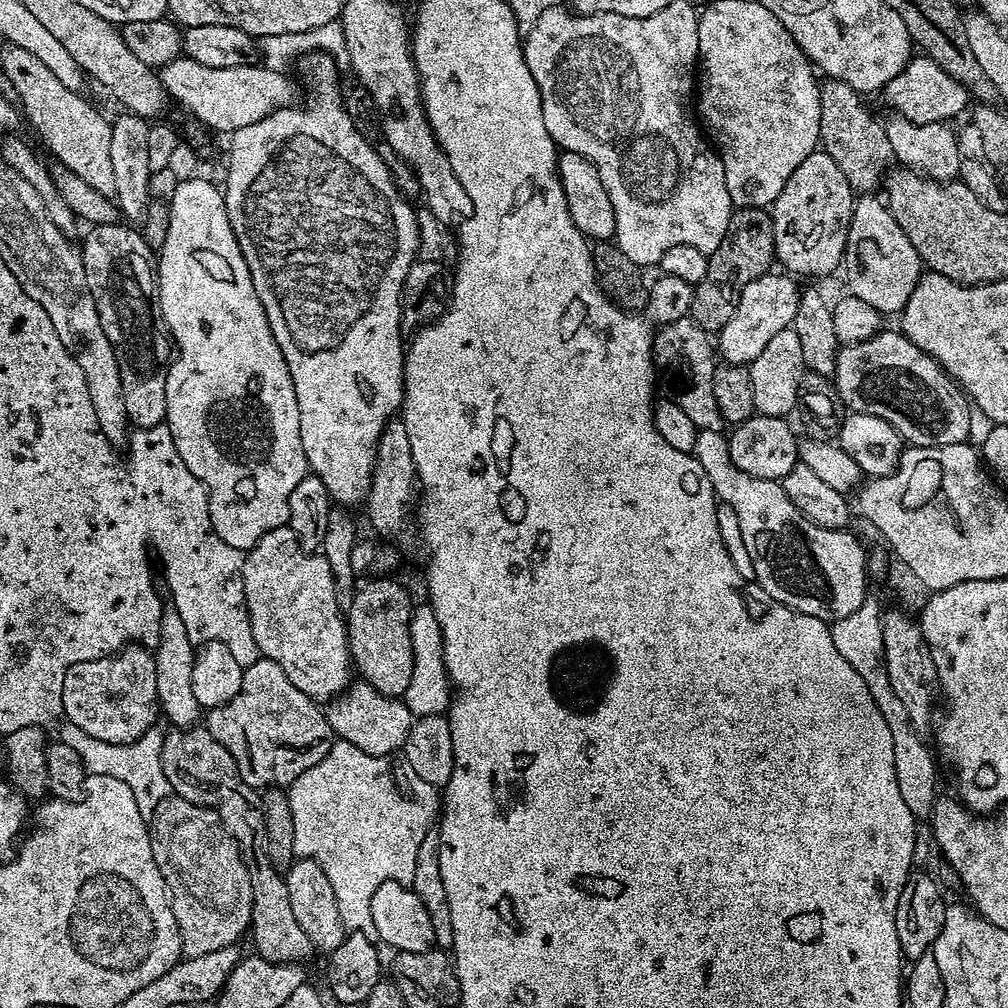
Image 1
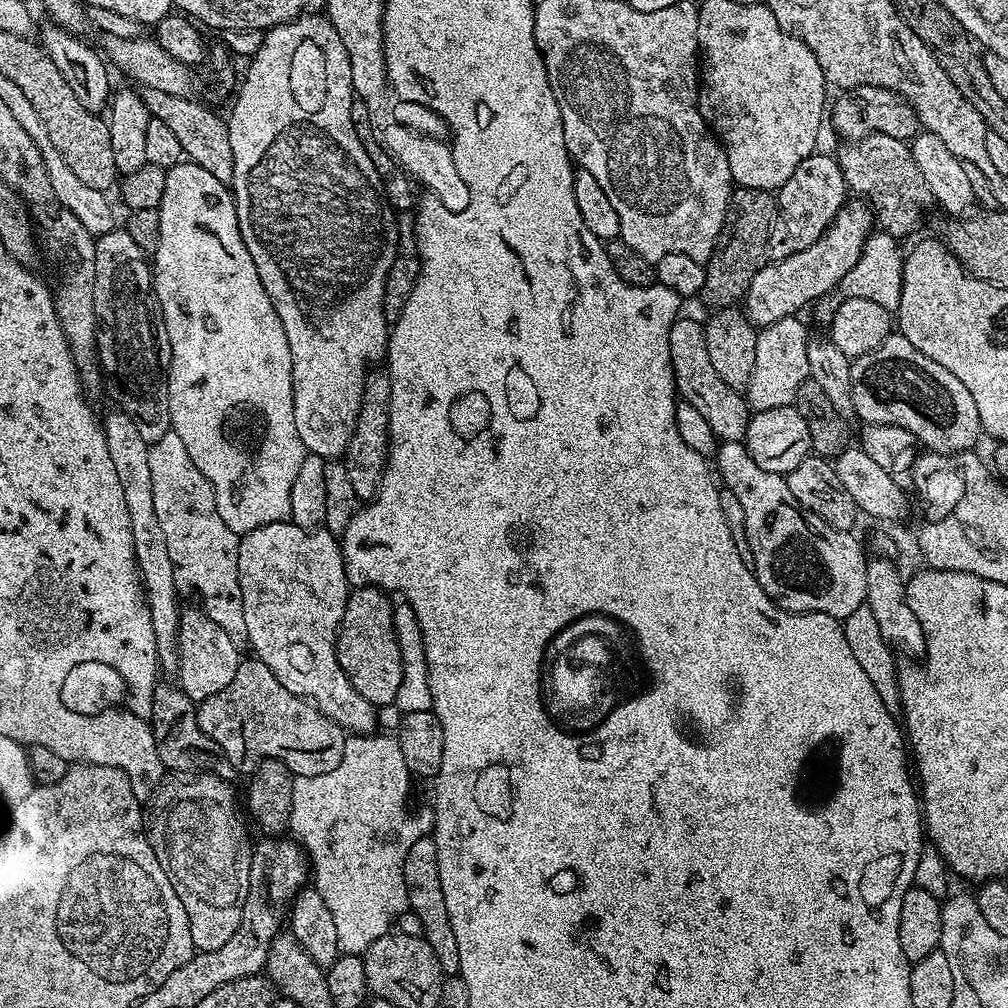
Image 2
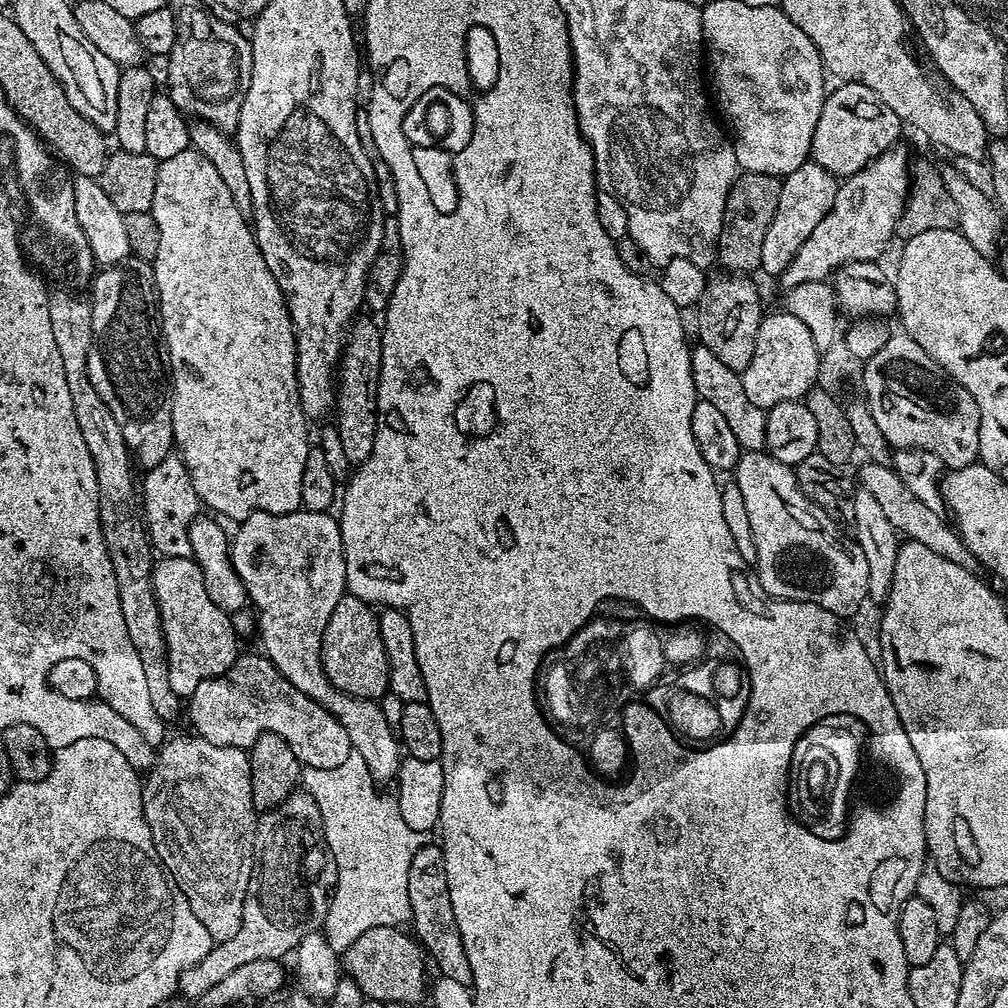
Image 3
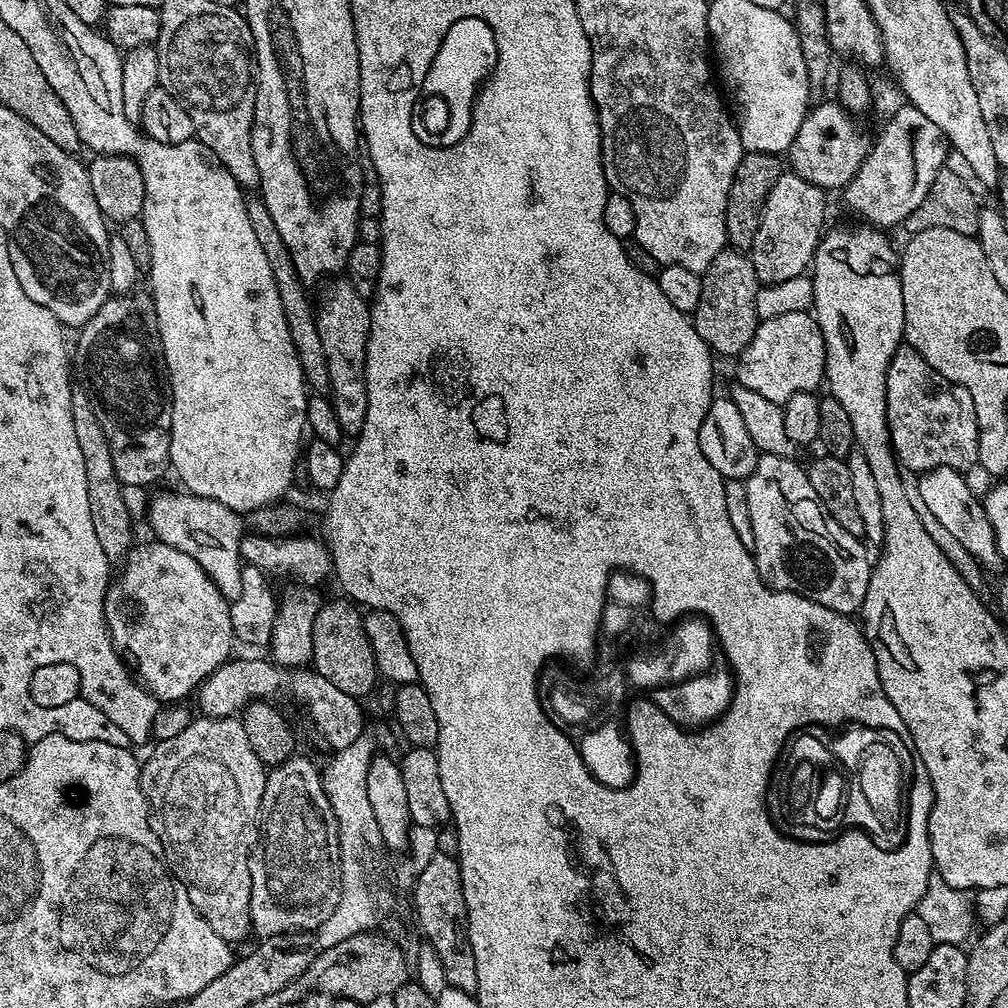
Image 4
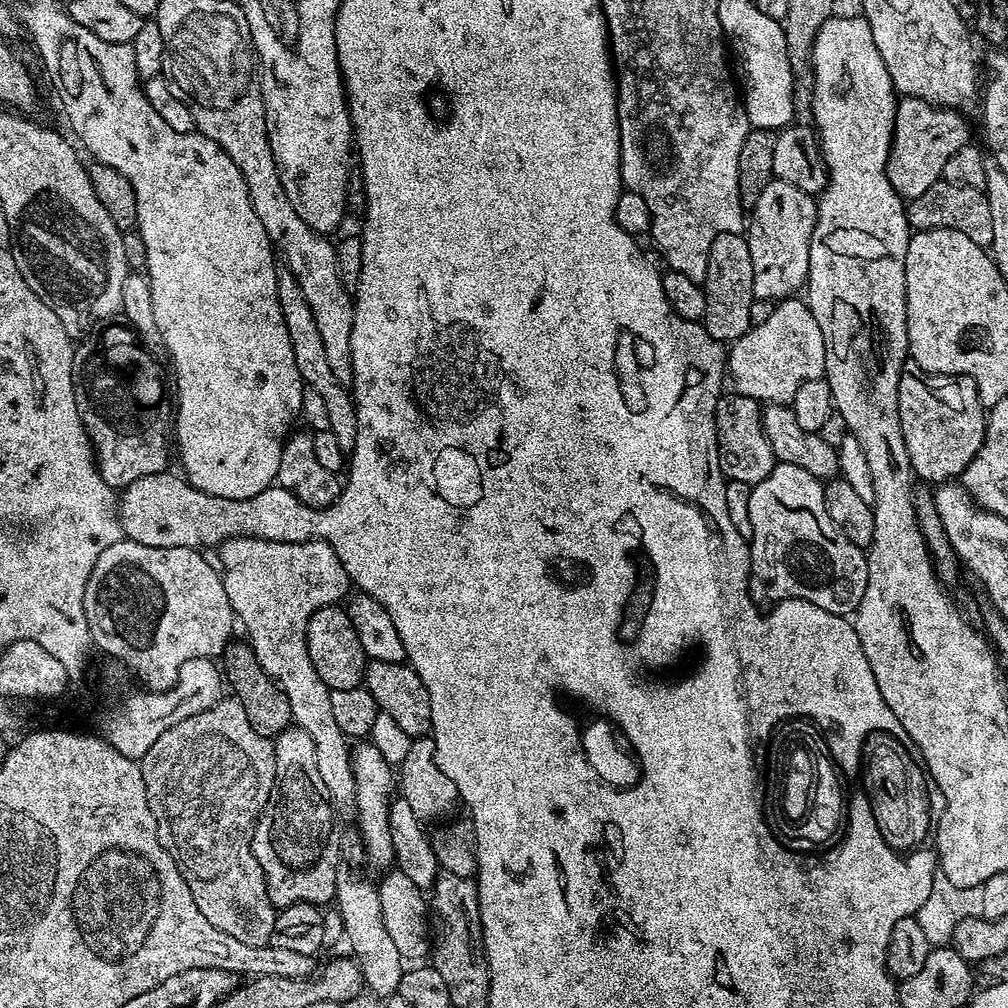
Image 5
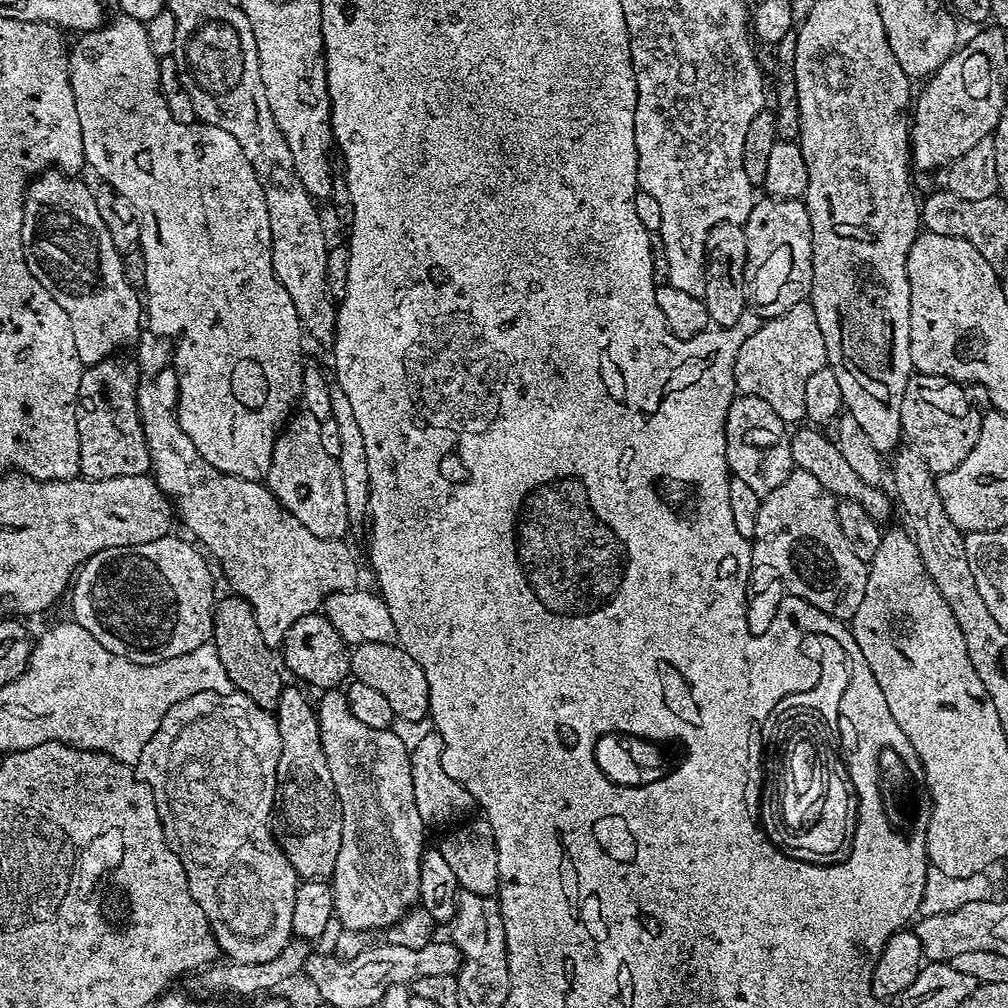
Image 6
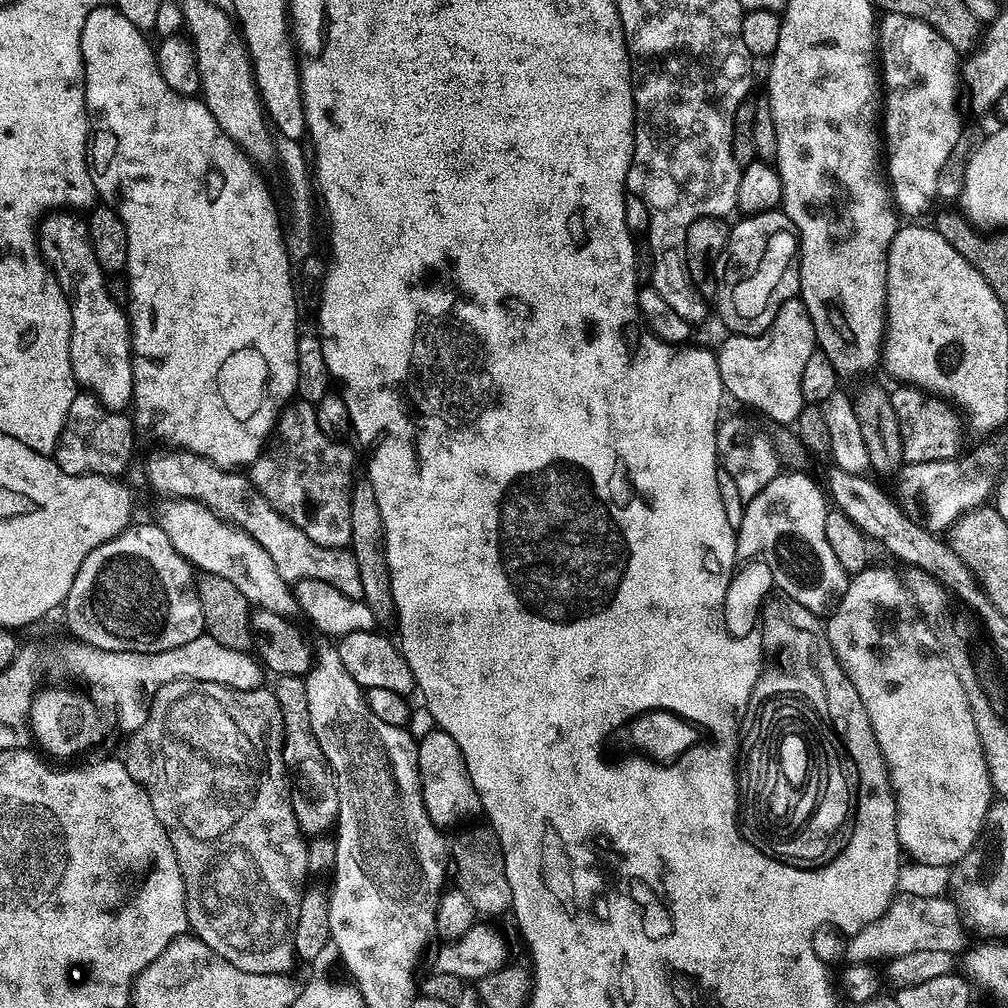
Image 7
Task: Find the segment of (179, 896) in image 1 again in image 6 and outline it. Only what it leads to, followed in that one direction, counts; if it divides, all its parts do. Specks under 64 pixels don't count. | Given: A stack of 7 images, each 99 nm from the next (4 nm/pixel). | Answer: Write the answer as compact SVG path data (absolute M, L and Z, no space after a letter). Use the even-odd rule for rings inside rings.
M235 690L230 694L203 692L188 698L182 698L177 704L172 704L170 710L166 710L166 716L162 718L154 738L150 738L150 742L146 742L146 746L142 746L142 754L138 765L140 779L148 783L150 790L154 794L154 802L158 810L158 818L164 827L166 842L170 846L170 850L174 850L174 854L178 854L180 865L184 867L190 894L194 898L194 902L198 902L198 906L202 906L202 914L206 914L212 933L216 935L216 941L221 953L229 961L237 964L270 962L274 958L278 958L278 954L294 936L291 919L293 917L294 896L298 885L298 877L294 868L290 866L286 854L277 844L274 828L270 823L274 816L274 805L278 800L276 794L278 754L282 754L282 738L278 738L278 722L269 709L258 706L246 694Z

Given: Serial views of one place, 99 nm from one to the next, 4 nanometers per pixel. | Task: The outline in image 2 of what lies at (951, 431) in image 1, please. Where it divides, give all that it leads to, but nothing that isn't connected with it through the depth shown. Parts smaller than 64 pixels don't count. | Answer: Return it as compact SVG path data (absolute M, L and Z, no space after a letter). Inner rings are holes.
M899 334L888 336L882 346L852 360L850 394L854 398L857 417L861 421L864 419L865 425L902 426L902 430L910 430L912 437L929 452L966 452L975 449L976 439L982 436L978 406L974 406L970 390L966 390L966 386L962 386L962 382L958 382L950 370L938 366L934 358L926 358L922 350L910 346L910 342Z

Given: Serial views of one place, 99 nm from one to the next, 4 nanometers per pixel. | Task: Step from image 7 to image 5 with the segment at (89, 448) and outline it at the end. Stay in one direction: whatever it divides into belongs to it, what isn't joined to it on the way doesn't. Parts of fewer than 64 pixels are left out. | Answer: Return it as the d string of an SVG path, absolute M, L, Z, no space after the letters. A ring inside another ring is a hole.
M116 322L105 323L95 334L75 345L72 389L82 426L92 443L100 477L107 482L109 489L123 490L130 482L138 482L138 478L146 478L146 474L158 474L169 467L168 448L164 445L164 376L152 357L155 355L143 346L135 329L124 322L112 323Z

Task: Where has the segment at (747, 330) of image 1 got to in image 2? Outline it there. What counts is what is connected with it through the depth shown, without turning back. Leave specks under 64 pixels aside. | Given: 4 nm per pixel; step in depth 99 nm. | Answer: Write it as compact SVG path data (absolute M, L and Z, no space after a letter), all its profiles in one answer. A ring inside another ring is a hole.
M860 198L849 199L840 209L832 224L806 250L790 254L786 258L764 265L754 282L750 282L748 292L742 301L742 311L749 324L757 329L770 326L787 316L800 314L807 304L815 302L819 296L835 293L846 274L854 268L862 254L868 236L874 232L874 213ZM873 224L873 226L872 226Z

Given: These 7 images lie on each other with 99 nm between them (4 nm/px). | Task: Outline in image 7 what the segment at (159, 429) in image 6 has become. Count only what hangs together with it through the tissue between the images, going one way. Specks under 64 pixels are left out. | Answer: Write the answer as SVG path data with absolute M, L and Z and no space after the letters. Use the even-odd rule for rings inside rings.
M166 446L161 452L152 452L148 456L148 484L156 492L161 492L164 498L175 498L176 500L196 500L210 509L214 515L220 517L225 524L230 524L246 535L254 542L262 546L266 553L270 554L270 562L278 570L284 581L297 582L300 580L321 580L330 582L334 590L342 590L342 594L349 596L351 600L359 600L362 597L362 577L358 574L358 562L354 562L351 551L348 548L327 548L316 544L292 519L279 512L274 505L263 496L252 484L247 475L236 470L219 468L214 462L210 462L205 456L199 456L186 448L179 446Z

